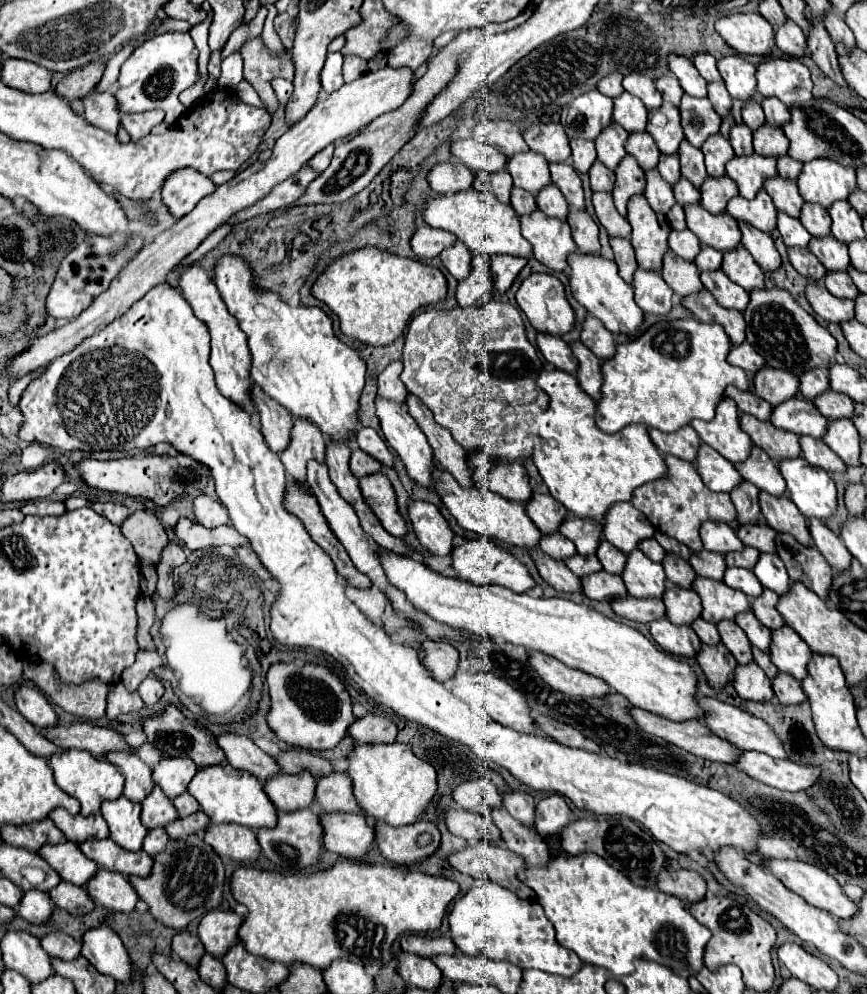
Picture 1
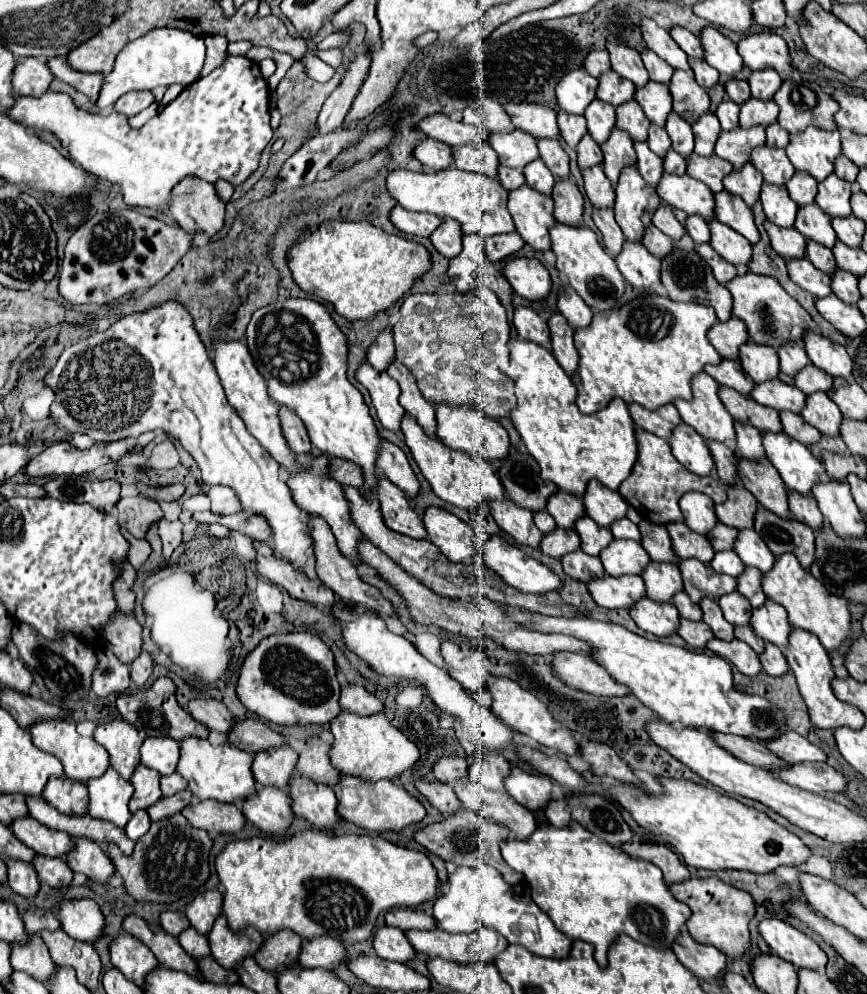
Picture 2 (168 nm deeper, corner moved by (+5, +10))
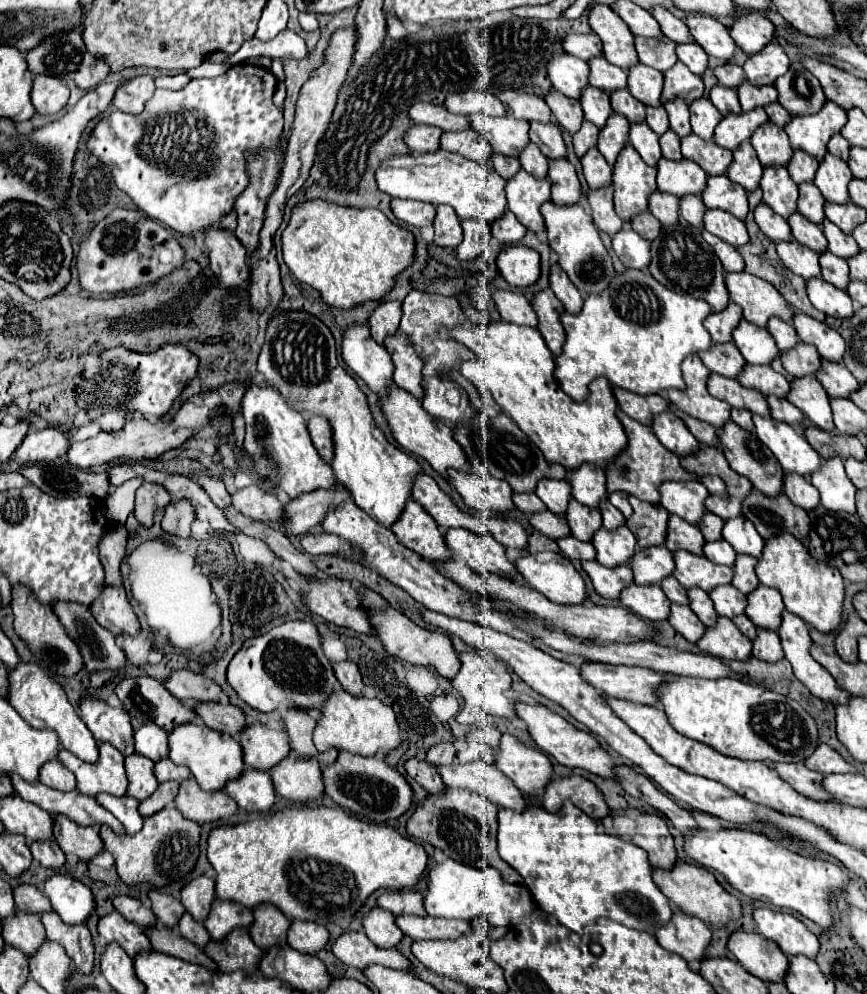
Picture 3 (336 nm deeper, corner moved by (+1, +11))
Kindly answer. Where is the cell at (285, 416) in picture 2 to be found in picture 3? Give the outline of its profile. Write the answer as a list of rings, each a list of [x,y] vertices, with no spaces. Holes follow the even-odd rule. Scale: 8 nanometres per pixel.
[[[315,415],[309,421],[309,433],[311,433],[311,439],[313,439],[319,455],[327,463],[331,463],[333,461],[333,431],[329,431],[329,423],[325,423],[325,419]]]

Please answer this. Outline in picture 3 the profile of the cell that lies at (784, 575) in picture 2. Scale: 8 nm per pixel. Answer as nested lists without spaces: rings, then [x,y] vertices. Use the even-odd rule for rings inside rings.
[[[781,533],[781,535],[775,535],[773,539],[767,539],[761,559],[755,567],[755,573],[763,585],[777,589],[783,595],[785,609],[801,617],[805,623],[813,625],[815,629],[823,633],[829,633],[839,627],[843,597],[845,597],[843,577],[837,571],[837,567],[831,567],[831,563],[813,559],[807,547],[793,535]]]

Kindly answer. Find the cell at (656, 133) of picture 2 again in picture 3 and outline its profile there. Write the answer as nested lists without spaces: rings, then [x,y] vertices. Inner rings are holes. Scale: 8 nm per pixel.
[[[647,107],[647,117],[645,123],[657,133],[663,135],[669,129],[669,119],[667,119],[667,111],[663,107]]]

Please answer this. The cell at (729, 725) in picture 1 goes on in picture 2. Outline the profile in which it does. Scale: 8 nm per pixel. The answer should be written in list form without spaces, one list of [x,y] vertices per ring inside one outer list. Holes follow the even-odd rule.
[[[785,730],[781,736],[775,736],[773,740],[761,740],[761,744],[765,744],[769,750],[773,750],[775,756],[789,764],[825,760],[825,752],[819,746],[811,744],[807,738],[799,736],[793,730]]]

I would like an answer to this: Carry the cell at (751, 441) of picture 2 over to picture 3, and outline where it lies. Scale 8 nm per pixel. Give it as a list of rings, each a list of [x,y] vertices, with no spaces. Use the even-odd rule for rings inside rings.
[[[731,409],[731,419],[739,427],[745,427],[747,431],[755,431],[755,425],[753,425],[753,419],[751,419],[749,411],[745,411],[745,409]]]

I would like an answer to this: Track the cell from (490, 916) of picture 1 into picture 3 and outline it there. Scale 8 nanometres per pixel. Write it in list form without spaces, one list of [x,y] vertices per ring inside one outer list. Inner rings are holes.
[[[445,859],[427,871],[427,895],[425,895],[425,911],[431,917],[445,919],[465,919],[471,921],[479,915],[485,915],[489,923],[497,927],[509,927],[523,923],[525,915],[533,911],[533,899],[523,885],[509,885],[501,879],[499,871],[493,867],[479,869],[461,865],[453,859]]]

